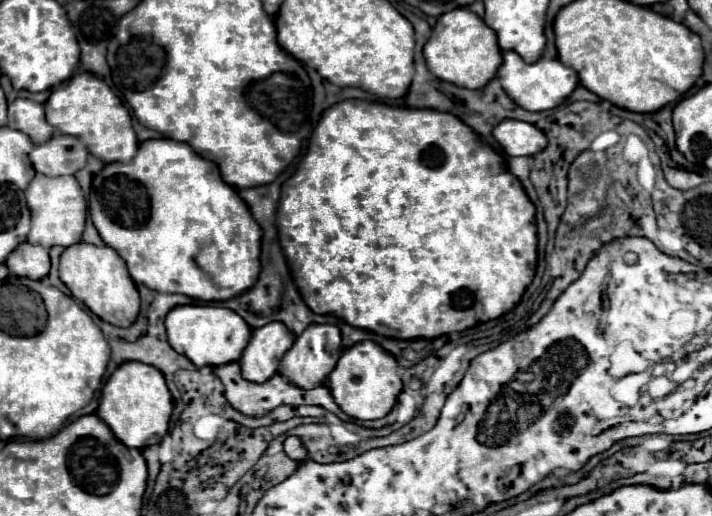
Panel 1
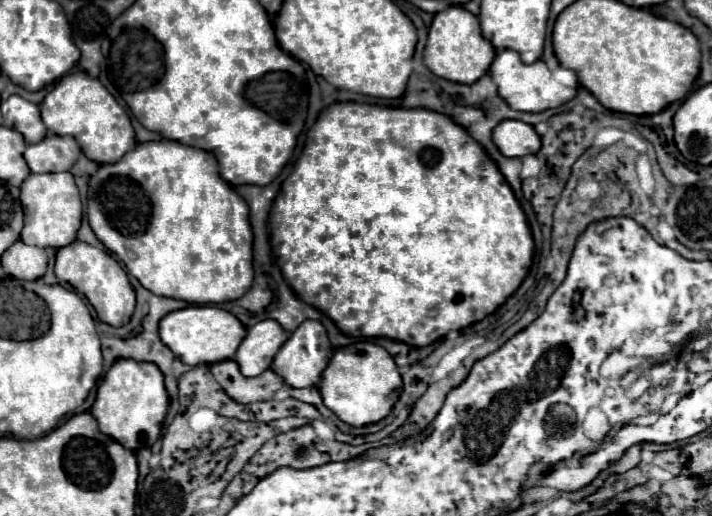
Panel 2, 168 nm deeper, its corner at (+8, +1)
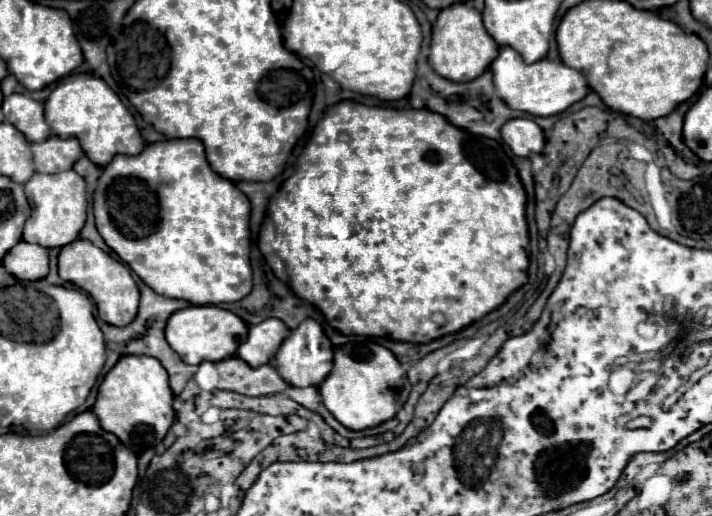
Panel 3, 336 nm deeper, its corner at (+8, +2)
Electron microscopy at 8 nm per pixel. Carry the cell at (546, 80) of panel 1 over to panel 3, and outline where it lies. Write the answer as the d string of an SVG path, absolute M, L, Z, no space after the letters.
M503 46L495 62L491 62L491 72L499 98L513 110L529 112L533 116L559 114L589 94L587 80L579 70L573 70L563 62L551 62L547 58L535 64L525 64L521 54L509 46Z

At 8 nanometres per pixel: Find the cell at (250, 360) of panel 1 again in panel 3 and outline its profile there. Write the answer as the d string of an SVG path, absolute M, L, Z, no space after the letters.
M267 318L261 324L249 328L249 336L239 346L237 356L243 358L253 368L269 364L281 342L289 334L291 330L283 322L279 322L277 318Z

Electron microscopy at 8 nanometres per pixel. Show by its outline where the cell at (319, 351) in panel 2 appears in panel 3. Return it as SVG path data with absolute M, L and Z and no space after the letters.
M307 318L299 324L297 330L291 332L291 336L283 342L275 356L275 366L281 374L281 378L291 386L319 386L325 376L331 372L333 366L333 344L325 336L319 322L313 318Z

